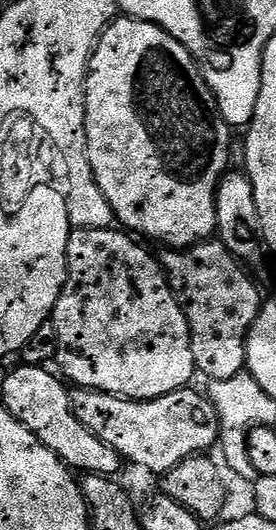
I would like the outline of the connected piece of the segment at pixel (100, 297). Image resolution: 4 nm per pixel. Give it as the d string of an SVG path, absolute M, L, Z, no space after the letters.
M117 227L101 228L100 230L75 228L71 231L68 238L68 250L66 251L66 284L62 287L62 293L56 302L52 317L56 338L58 339L56 365L58 364L59 368L57 368L57 371L71 385L80 388L95 388L113 396L122 396L125 400L155 400L164 394L172 394L176 390L187 387L191 383L190 379L196 376L196 369L192 358L190 331L188 330L186 315L182 313L182 308L178 305L178 299L174 297L174 292L170 289L169 279L166 273L162 271L161 263L148 249L141 248L137 242L139 243L133 235L127 234Z

